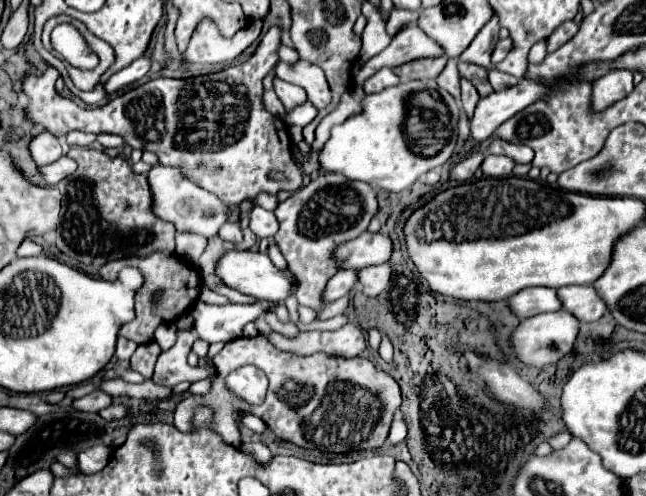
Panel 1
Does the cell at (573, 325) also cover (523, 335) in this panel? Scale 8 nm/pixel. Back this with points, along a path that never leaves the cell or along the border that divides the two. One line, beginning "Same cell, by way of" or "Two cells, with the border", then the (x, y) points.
Same cell, by way of (548, 333)

